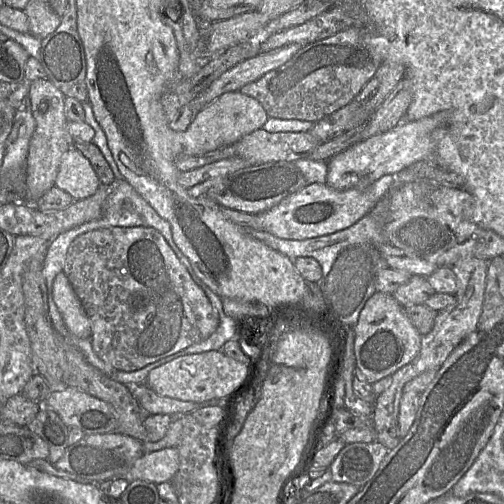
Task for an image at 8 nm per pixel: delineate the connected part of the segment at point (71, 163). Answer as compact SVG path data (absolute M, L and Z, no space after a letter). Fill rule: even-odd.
M71 147L61 160L55 185L78 201L92 196L101 182L90 161Z

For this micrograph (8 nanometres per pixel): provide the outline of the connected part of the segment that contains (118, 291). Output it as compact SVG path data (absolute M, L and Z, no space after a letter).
M108 227L81 234L67 250L63 271L90 320L93 351L117 371L139 370L199 343L219 325L218 313L204 291L192 280L164 236L154 228Z

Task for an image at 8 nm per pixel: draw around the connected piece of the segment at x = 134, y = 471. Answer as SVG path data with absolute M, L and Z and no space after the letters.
M176 447L163 448L144 453L125 476L129 482L145 480L155 485L170 482L179 467L179 453Z

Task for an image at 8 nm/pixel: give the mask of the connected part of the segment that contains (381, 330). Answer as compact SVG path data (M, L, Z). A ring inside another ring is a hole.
M376 291L367 300L353 330L356 365L371 385L410 363L421 350L422 335L392 294Z

